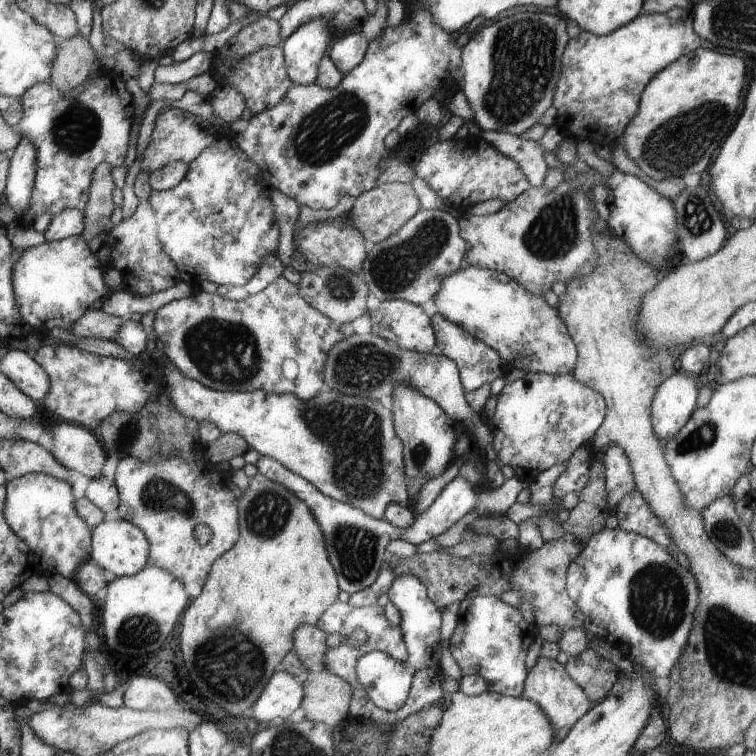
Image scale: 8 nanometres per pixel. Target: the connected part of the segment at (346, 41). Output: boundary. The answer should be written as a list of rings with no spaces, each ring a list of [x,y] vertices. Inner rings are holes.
[[[346,33],[337,36],[326,56],[330,57],[335,67],[345,75],[363,61],[369,44],[370,41],[360,33]]]

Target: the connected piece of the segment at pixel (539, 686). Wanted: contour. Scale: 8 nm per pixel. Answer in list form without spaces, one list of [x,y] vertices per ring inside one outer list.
[[[542,655],[527,674],[521,696],[539,703],[547,714],[547,718],[550,719],[551,725],[555,729],[555,741],[552,742],[550,750],[555,750],[555,746],[571,732],[572,726],[575,726],[593,707],[592,701],[583,687],[567,673],[566,666],[558,663],[556,659],[547,659]]]

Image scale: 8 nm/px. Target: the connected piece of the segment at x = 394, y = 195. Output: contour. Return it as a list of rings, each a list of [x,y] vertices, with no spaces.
[[[403,182],[386,183],[374,187],[374,190],[367,190],[356,197],[351,208],[350,220],[353,226],[363,234],[369,246],[372,246],[392,236],[420,209],[421,204],[411,184]]]

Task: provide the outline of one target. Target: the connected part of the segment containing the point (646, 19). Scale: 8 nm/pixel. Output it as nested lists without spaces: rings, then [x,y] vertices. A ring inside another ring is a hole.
[[[674,7],[664,13],[645,12],[607,35],[581,31],[570,40],[563,54],[563,76],[557,83],[553,102],[558,115],[555,126],[562,130],[565,138],[576,141],[589,140],[596,146],[607,144],[611,147],[622,143],[624,129],[638,114],[639,102],[648,82],[680,57],[698,49],[702,41],[694,29],[688,7]]]

